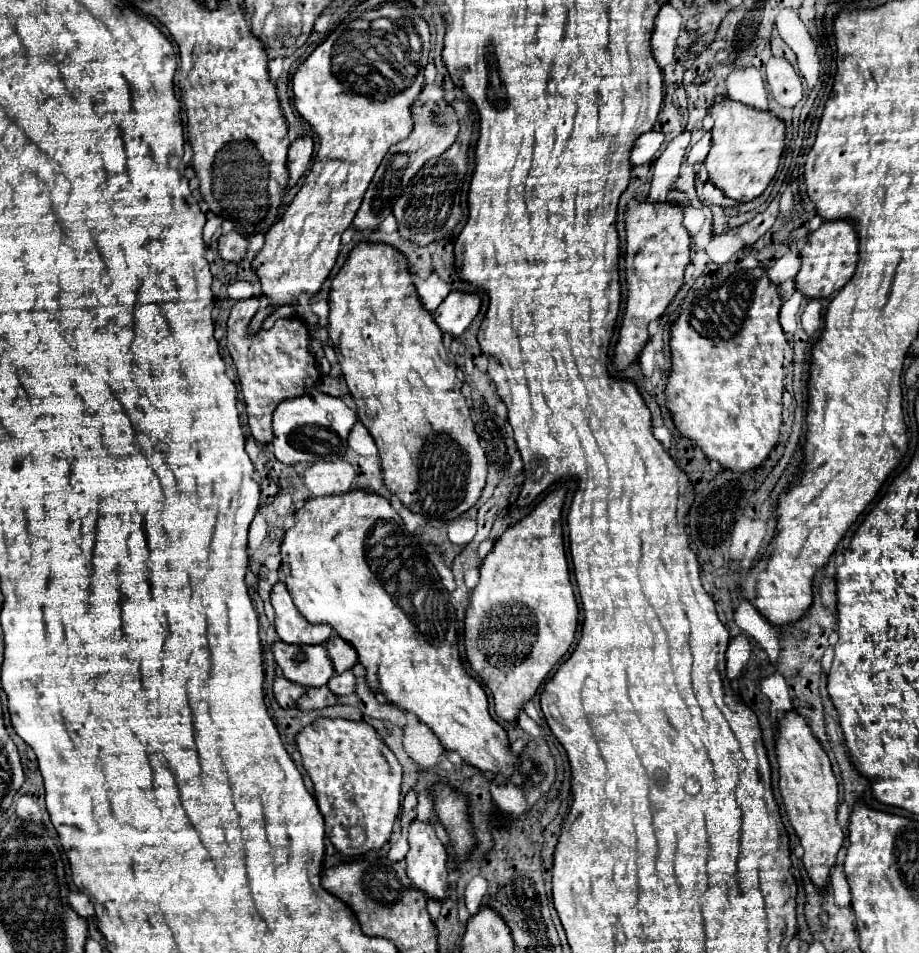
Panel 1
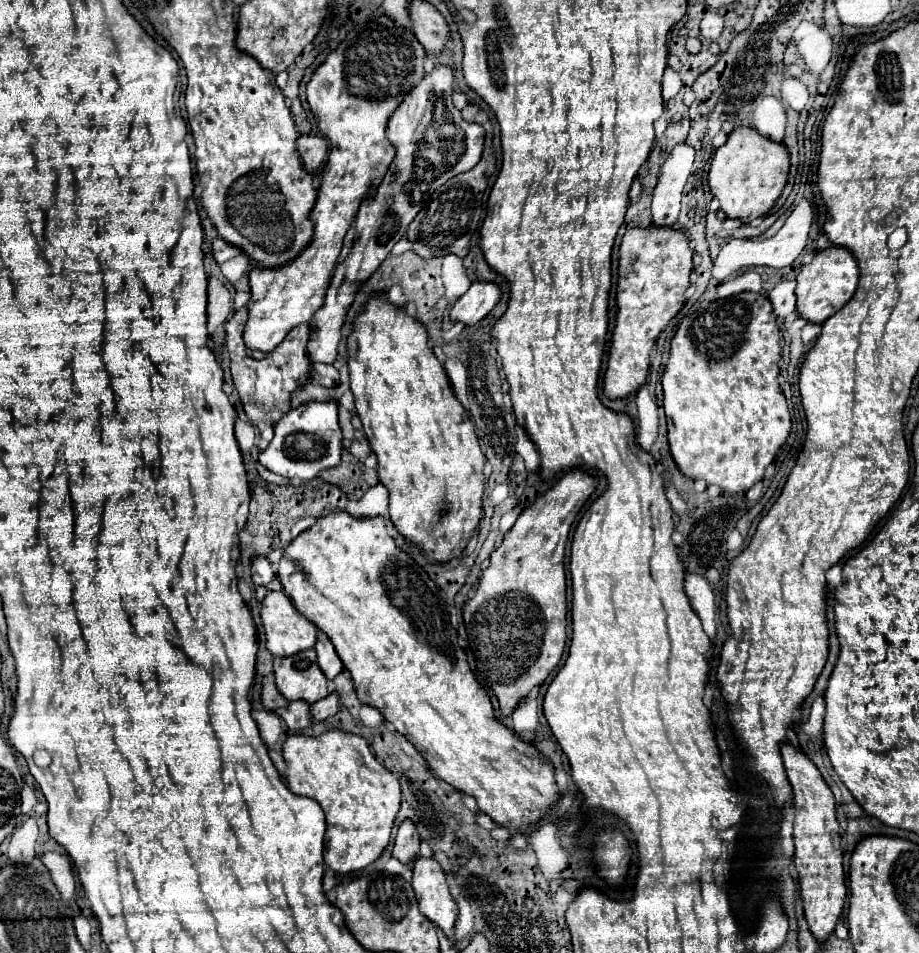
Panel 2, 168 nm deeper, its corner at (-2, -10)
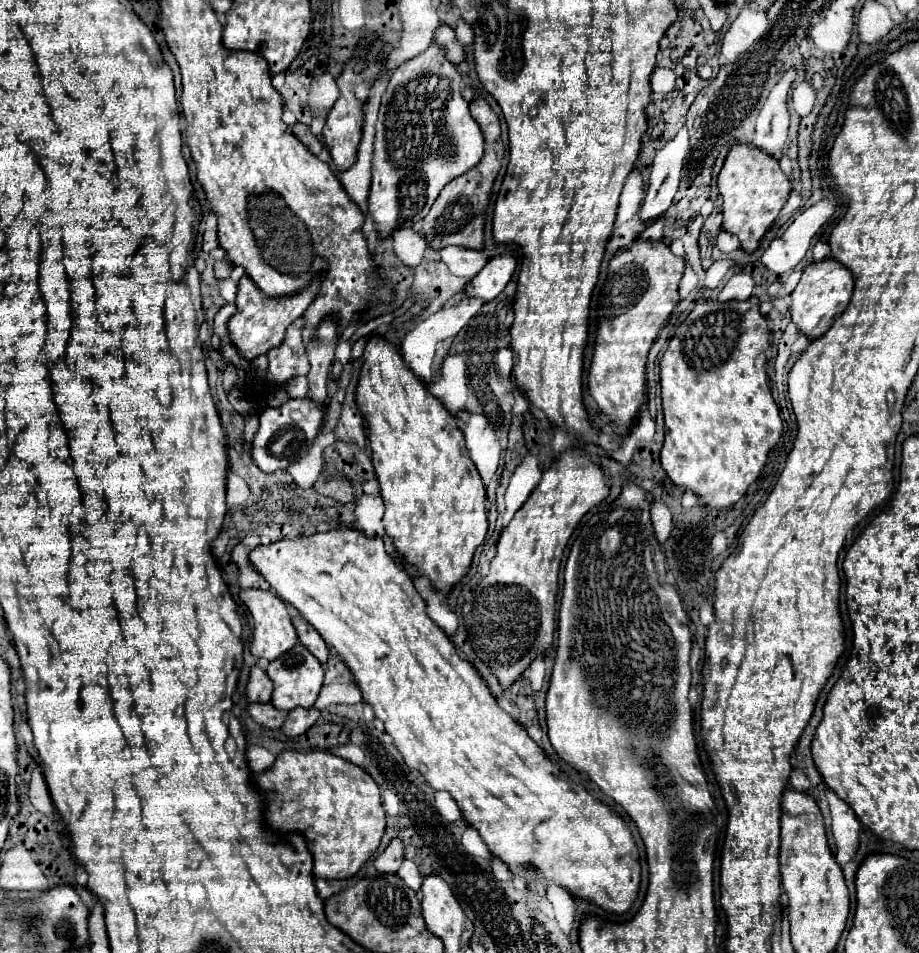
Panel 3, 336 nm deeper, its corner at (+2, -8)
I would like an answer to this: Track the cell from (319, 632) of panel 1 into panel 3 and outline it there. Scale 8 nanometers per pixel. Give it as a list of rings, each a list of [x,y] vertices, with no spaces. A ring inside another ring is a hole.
[[[242,590],[240,600],[248,606],[252,618],[254,618],[254,634],[252,634],[252,646],[250,646],[250,652],[254,656],[266,658],[266,660],[276,660],[286,650],[290,650],[292,646],[298,644],[296,628],[292,624],[288,608],[286,608],[284,600],[280,600],[280,596],[276,596],[270,590]]]

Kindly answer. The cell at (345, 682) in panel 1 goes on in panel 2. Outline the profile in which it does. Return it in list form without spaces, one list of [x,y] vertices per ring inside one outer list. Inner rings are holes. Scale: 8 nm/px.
[[[336,692],[328,694],[328,698],[322,698],[320,702],[316,702],[316,704],[310,706],[312,720],[314,720],[314,722],[320,722],[320,720],[326,720],[326,718],[334,716],[334,714],[338,712],[338,706],[340,706],[338,694],[336,694]]]

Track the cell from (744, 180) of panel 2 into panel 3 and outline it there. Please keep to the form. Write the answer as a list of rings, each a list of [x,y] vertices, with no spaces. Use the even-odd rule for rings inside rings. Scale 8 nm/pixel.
[[[734,144],[718,174],[718,192],[722,196],[724,214],[722,228],[736,234],[740,238],[740,246],[746,252],[754,252],[764,232],[776,220],[790,190],[792,184],[788,176],[780,170],[780,164],[774,156],[768,156],[764,150],[750,144]]]

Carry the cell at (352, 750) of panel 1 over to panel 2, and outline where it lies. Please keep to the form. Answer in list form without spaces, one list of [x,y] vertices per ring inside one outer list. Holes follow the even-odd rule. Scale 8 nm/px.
[[[330,730],[314,738],[290,734],[282,754],[288,764],[286,786],[294,794],[316,800],[326,814],[326,866],[336,874],[348,874],[372,864],[388,846],[400,808],[400,784],[376,762],[366,740],[342,730]]]

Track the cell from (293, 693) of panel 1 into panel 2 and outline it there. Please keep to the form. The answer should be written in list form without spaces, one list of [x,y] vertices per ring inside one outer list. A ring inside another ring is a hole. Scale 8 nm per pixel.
[[[264,678],[260,700],[262,700],[266,710],[274,710],[274,708],[280,708],[280,706],[288,704],[288,700],[278,692],[278,688],[274,684],[274,678]]]

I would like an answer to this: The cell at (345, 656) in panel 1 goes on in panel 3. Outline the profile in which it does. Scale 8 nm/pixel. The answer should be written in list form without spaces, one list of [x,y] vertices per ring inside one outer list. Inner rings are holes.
[[[288,606],[288,610],[290,610],[290,616],[292,616],[292,622],[294,622],[294,626],[296,626],[296,632],[298,632],[300,642],[320,660],[320,664],[322,664],[324,670],[326,670],[326,662],[328,662],[328,654],[330,654],[328,644],[326,644],[326,642],[322,640],[322,636],[304,620],[304,616],[300,616],[300,612],[296,612],[296,608]]]

